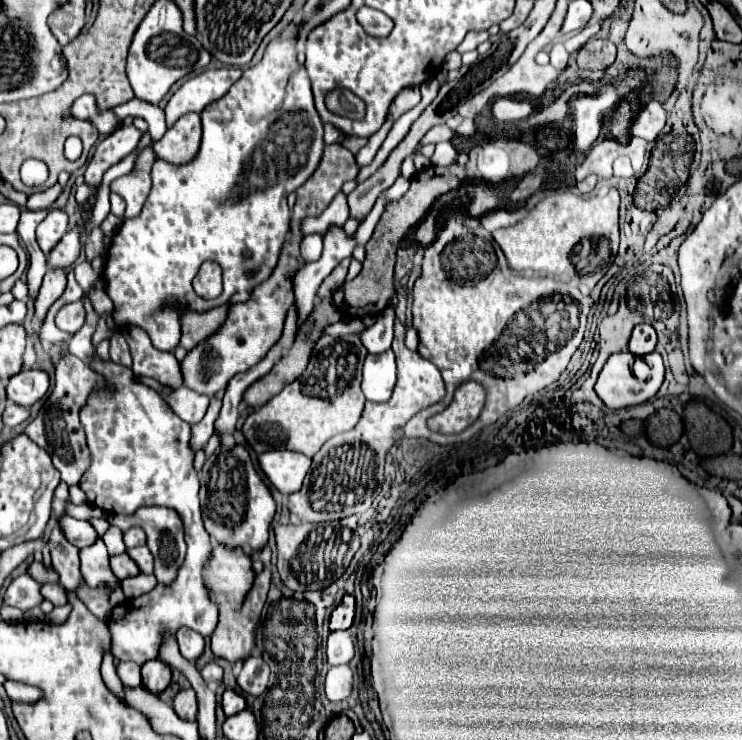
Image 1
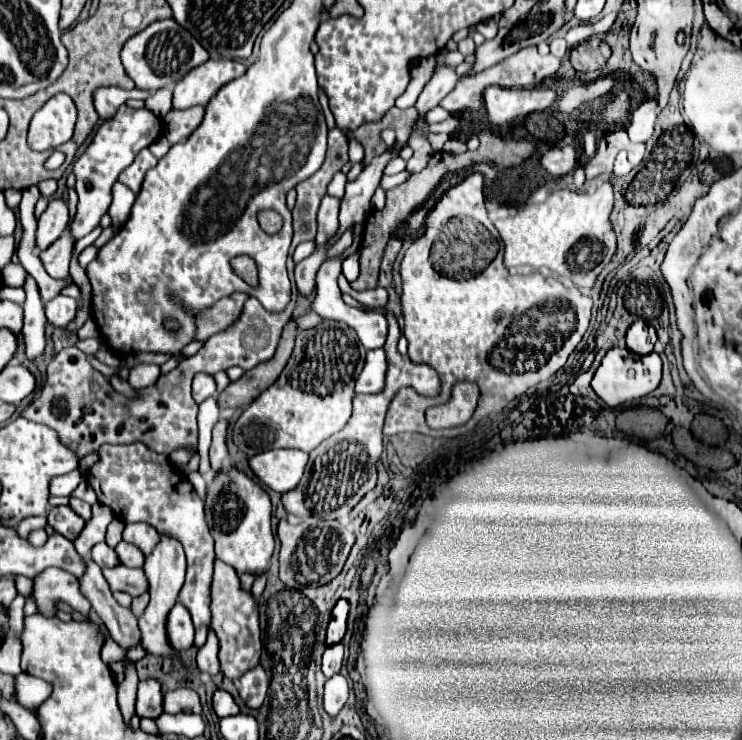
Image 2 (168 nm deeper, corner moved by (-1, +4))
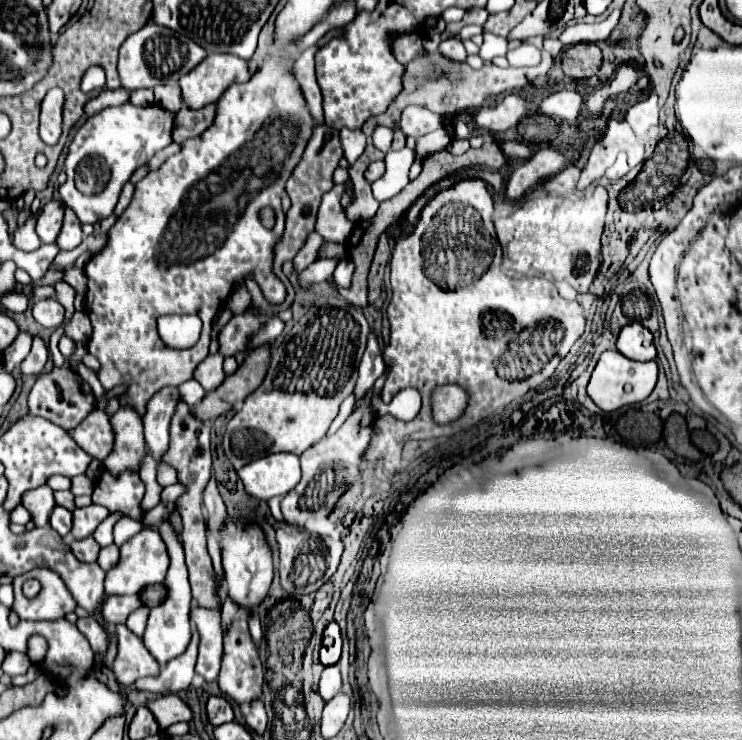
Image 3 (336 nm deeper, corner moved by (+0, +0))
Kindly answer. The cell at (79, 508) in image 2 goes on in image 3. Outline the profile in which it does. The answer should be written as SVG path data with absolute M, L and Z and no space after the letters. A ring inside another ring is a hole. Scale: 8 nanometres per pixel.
M54 492L54 496L56 496L56 502L58 502L60 506L64 506L66 510L70 510L70 512L76 510L74 494L72 494L72 492Z

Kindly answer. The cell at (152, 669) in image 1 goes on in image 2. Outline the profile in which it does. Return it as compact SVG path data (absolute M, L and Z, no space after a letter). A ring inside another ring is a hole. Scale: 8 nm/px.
M143 680L139 682L137 692L137 710L135 714L139 718L151 718L155 720L157 714L163 712L163 694L157 680Z

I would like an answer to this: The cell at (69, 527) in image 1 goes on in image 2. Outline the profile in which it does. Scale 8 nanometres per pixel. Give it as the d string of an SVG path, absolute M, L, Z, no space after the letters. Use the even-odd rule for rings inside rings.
M55 506L49 510L47 514L47 520L49 520L49 526L63 534L67 540L73 540L79 536L81 528L85 526L85 520L81 520L69 506Z

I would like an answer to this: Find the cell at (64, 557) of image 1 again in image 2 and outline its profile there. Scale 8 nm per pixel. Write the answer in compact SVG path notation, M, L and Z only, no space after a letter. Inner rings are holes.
M87 560L87 570L83 574L81 592L89 598L93 610L103 620L109 636L127 652L133 646L141 644L141 632L137 626L137 618L129 608L123 608L117 604L117 600L111 596L109 584L101 574L101 568Z

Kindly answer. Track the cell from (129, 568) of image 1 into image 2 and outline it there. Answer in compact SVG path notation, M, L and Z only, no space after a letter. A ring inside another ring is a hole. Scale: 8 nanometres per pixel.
M99 542L97 546L93 546L91 560L93 560L95 564L99 564L101 568L117 566L117 554L115 554L115 550L113 550L113 548L109 548L105 542Z

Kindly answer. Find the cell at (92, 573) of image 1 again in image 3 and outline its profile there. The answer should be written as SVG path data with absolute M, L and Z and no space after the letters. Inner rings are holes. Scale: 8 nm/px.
M96 504L78 508L72 514L74 514L74 526L72 526L74 540L84 540L84 538L92 536L94 530L98 528L98 524L110 516L110 512L104 510L104 506L96 506Z

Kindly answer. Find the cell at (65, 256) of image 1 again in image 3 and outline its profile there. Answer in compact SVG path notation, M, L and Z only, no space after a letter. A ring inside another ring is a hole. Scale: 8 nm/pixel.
M130 102L106 108L86 120L68 148L64 164L68 180L60 186L62 202L76 212L80 224L96 224L114 212L118 194L132 170L172 142L172 122L174 114L156 104L132 106Z

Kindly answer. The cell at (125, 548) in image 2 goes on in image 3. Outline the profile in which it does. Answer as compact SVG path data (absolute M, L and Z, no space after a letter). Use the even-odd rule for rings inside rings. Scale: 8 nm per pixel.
M110 544L110 546L106 546L106 548L102 548L100 550L100 558L98 558L98 564L100 564L100 568L102 570L110 570L112 566L116 566L118 564L118 560L120 560L120 548L116 546L116 544Z

